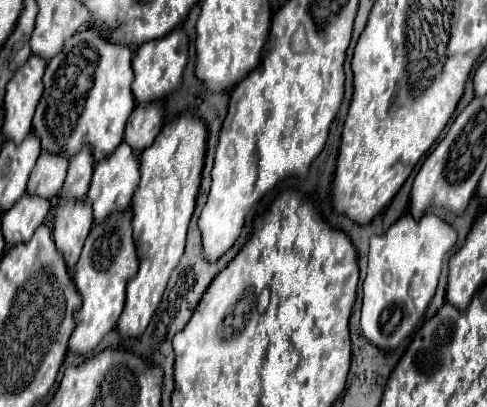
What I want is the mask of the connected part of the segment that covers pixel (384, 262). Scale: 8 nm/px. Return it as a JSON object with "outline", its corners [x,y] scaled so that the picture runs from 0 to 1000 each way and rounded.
{"outline":[[[834,523],[789,577],[760,587],[756,676],[747,686],[747,740],[739,808],[780,857],[813,857],[862,794],[895,720],[912,631],[936,597],[936,568],[903,533],[879,523],[858,548]]]}

